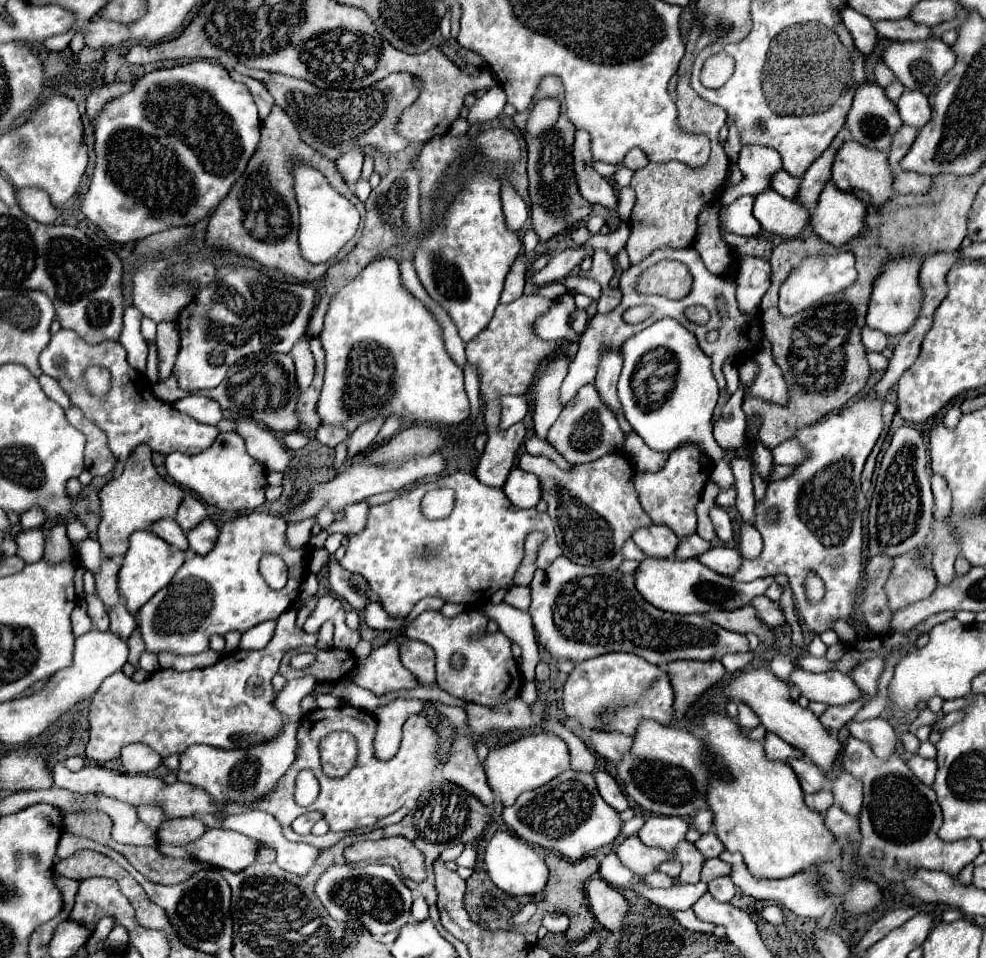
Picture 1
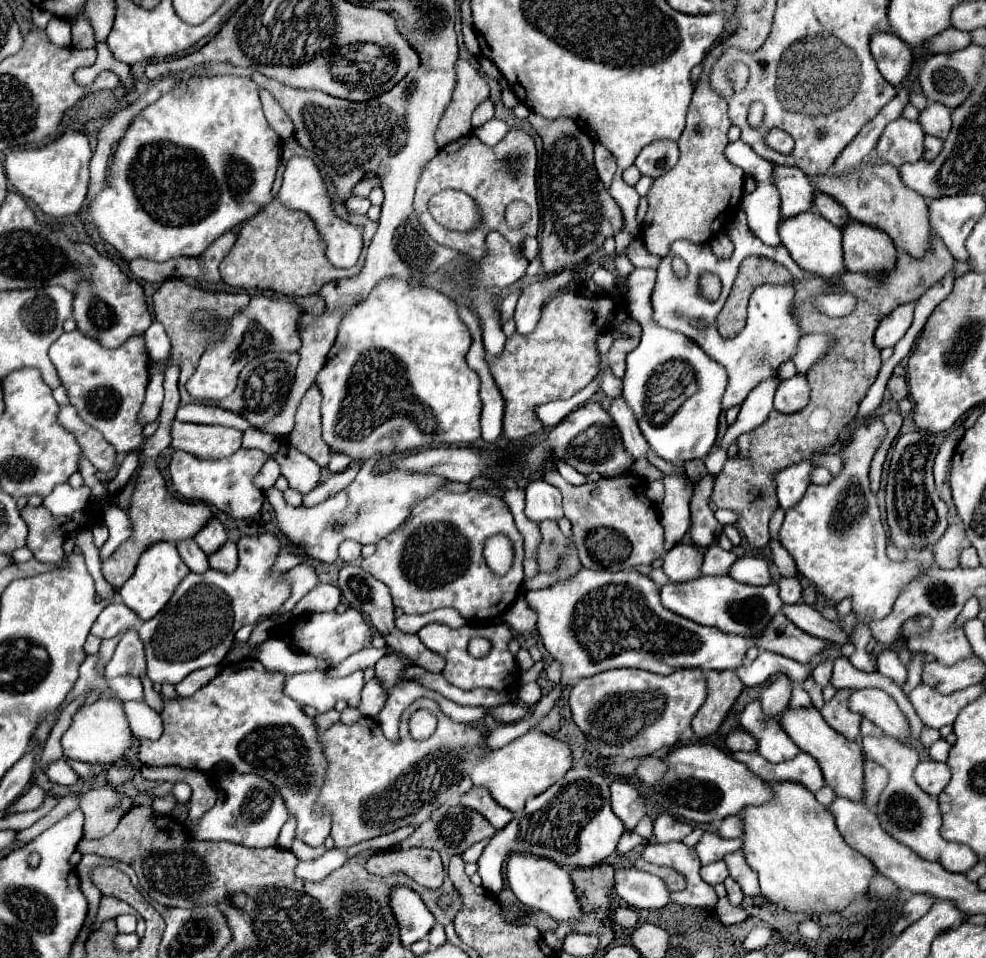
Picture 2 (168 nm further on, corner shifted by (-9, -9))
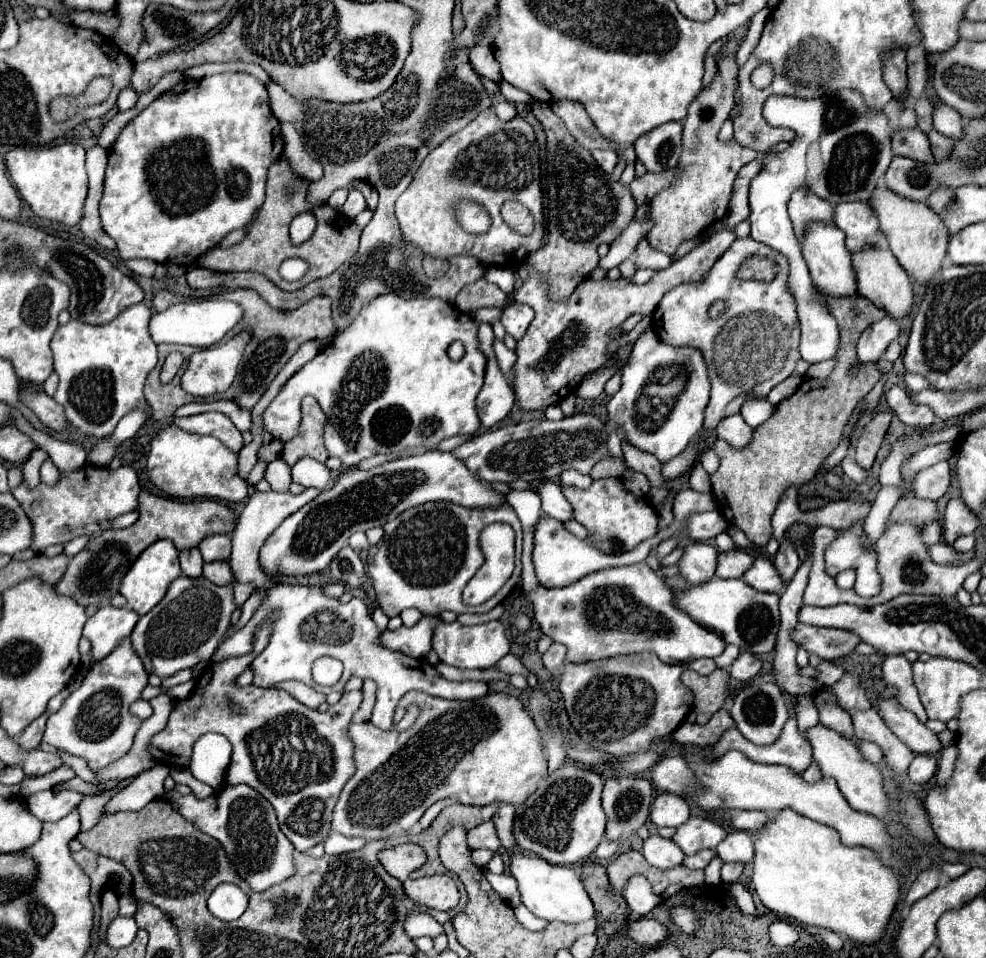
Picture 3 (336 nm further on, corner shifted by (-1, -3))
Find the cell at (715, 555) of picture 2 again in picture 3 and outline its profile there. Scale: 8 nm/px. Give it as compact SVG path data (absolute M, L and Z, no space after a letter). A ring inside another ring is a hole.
M739 548L729 552L719 552L715 574L719 578L741 578L745 568L749 568L751 562L753 562L753 556Z

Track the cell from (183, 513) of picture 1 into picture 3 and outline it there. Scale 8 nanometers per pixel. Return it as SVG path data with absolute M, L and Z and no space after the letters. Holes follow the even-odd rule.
M209 534L201 544L199 550L205 562L213 560L229 560L231 556L231 538L225 534Z

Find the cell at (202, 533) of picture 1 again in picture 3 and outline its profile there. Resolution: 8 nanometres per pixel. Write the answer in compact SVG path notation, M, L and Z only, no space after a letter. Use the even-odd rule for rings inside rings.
M217 560L217 562L207 562L203 566L203 576L207 580L213 580L213 584L229 584L233 580L233 572L227 560Z

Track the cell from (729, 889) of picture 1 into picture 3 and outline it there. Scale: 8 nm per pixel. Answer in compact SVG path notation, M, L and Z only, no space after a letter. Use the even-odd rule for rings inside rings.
M723 864L723 868L721 868L721 880L725 884L737 882L737 878L741 876L741 870L743 870L743 864Z

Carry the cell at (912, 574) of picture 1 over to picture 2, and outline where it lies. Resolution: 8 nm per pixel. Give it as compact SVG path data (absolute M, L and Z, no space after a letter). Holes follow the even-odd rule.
M951 522L949 528L947 528L947 532L933 546L935 564L939 568L957 568L959 566L959 552L961 552L961 544L963 542L965 542L963 524Z

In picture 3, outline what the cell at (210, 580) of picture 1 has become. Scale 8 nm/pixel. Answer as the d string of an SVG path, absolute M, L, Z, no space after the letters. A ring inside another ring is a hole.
M179 576L171 582L165 598L135 624L131 634L133 648L149 674L157 674L159 678L173 676L183 668L193 668L199 662L211 660L231 626L231 614L235 610L233 582L217 586L203 576Z

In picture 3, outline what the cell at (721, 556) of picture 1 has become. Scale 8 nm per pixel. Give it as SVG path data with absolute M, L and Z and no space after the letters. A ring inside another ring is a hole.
M755 558L755 562L743 574L743 582L761 590L761 592L763 590L765 592L781 592L785 586L785 584L781 584L773 562L769 562L765 558Z

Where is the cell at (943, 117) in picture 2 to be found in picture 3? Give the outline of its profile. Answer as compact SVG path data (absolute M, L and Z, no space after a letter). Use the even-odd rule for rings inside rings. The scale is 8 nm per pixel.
M945 104L935 106L933 110L933 126L937 132L949 138L961 138L961 114Z

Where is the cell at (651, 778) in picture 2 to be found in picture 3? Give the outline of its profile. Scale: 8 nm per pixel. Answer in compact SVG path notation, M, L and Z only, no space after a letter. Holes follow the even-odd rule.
M663 756L651 768L651 784L661 792L685 794L689 792L689 784L693 784L693 776L689 776L689 768L681 756Z

